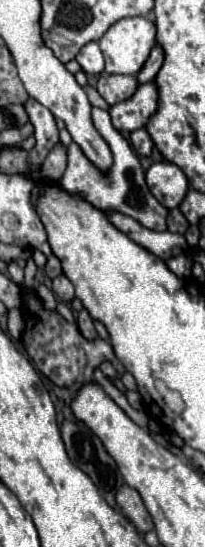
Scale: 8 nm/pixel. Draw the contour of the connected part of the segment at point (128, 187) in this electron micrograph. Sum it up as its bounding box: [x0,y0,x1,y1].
[91,107,167,231]

